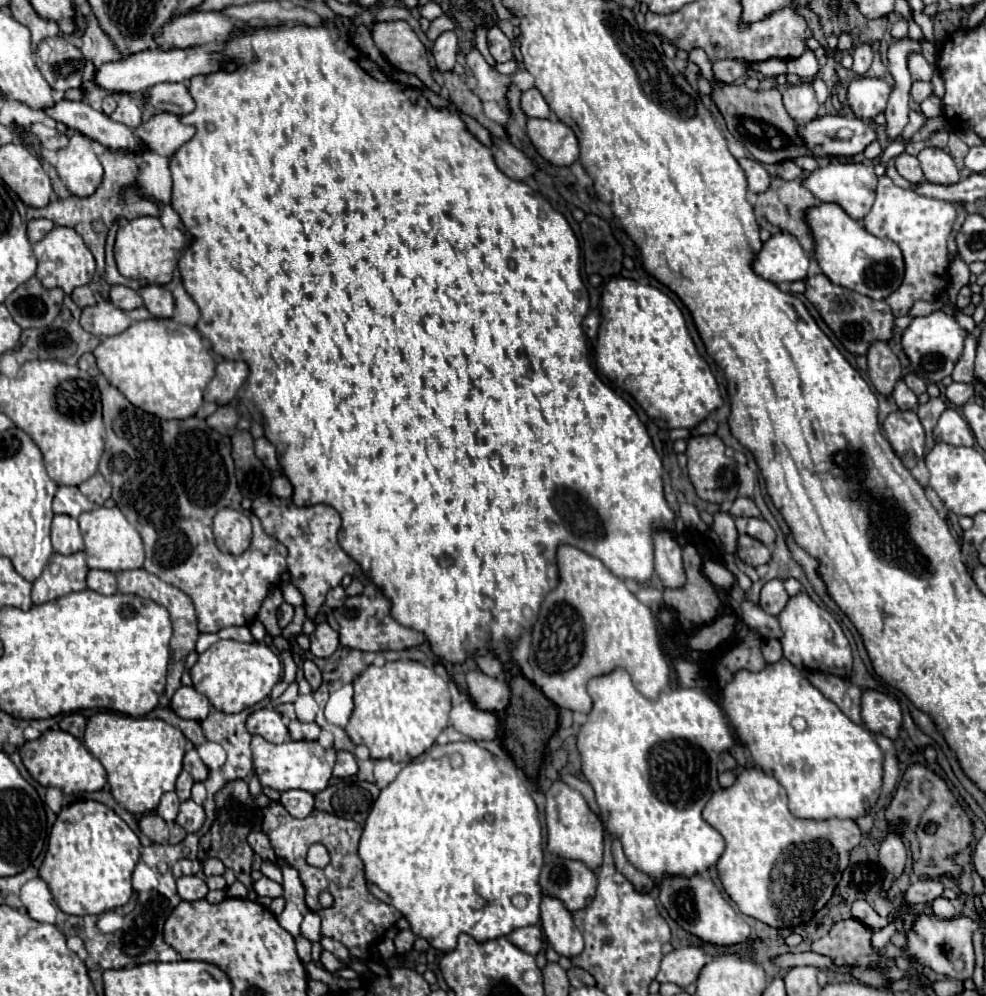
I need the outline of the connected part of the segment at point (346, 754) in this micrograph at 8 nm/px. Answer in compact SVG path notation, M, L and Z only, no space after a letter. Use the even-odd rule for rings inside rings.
M338 751L336 767L334 767L334 777L352 777L358 773L358 763L356 757L350 751Z

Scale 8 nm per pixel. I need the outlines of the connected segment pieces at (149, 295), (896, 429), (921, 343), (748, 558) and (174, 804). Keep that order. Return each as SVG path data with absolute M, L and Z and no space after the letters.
M146 285L142 289L144 307L158 319L170 319L174 315L174 297L170 291L162 291L160 285Z
M894 411L884 421L884 433L906 469L924 457L924 429L916 411Z
M936 311L928 317L914 317L912 319L912 323L906 327L906 331L902 335L902 347L910 359L912 371L918 377L924 377L924 381L938 383L946 375L952 375L954 365L962 357L966 335L968 335L968 331L952 315L946 315L944 311Z
M742 533L738 535L738 541L736 541L736 557L742 559L746 565L756 567L770 561L770 551L766 545L756 541L754 537Z
M172 791L172 793L164 793L162 799L160 799L160 805L156 809L156 813L164 819L164 821L174 821L176 815L178 815L178 807L180 807L180 799L178 795Z

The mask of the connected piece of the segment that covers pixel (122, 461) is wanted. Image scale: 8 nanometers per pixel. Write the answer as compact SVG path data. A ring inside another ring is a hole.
M98 375L96 377L96 383L98 383L98 389L100 389L100 395L102 395L102 407L104 407L104 425L106 425L106 447L104 447L104 455L102 455L102 461L100 461L100 467L98 471L112 483L112 499L116 501L116 507L126 515L126 519L138 529L142 541L144 541L144 549L146 549L146 561L144 561L144 569L148 569L150 573L156 573L156 577L160 577L162 581L182 589L184 593L188 593L188 597L192 597L194 601L194 607L196 607L196 615L198 615L198 629L200 633L218 633L220 629L224 627L232 627L232 625L250 625L264 601L264 597L268 595L268 591L272 587L278 585L280 581L280 573L286 569L286 557L288 557L288 549L274 537L270 537L262 525L260 525L260 519L254 515L254 513L246 513L242 511L240 507L240 501L242 501L242 495L240 495L240 489L238 489L238 483L236 483L236 475L234 475L234 461L232 461L232 455L230 455L230 439L220 435L218 431L210 429L206 425L204 419L200 417L188 417L188 419L182 419L182 421L162 421L150 413L140 413L124 395L114 395L114 391L118 391L104 375ZM224 507L230 507L230 509L238 509L242 511L244 515L248 515L248 519L252 521L252 527L254 527L254 535L252 535L252 543L250 547L242 553L242 555L230 555L230 553L222 553L216 543L214 543L214 537L212 537L212 517L216 515L216 511L224 509Z

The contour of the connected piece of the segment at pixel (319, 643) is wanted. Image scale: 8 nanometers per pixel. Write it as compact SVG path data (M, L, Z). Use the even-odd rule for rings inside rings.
M324 621L316 625L316 631L310 635L310 651L316 657L330 657L338 649L338 633Z

